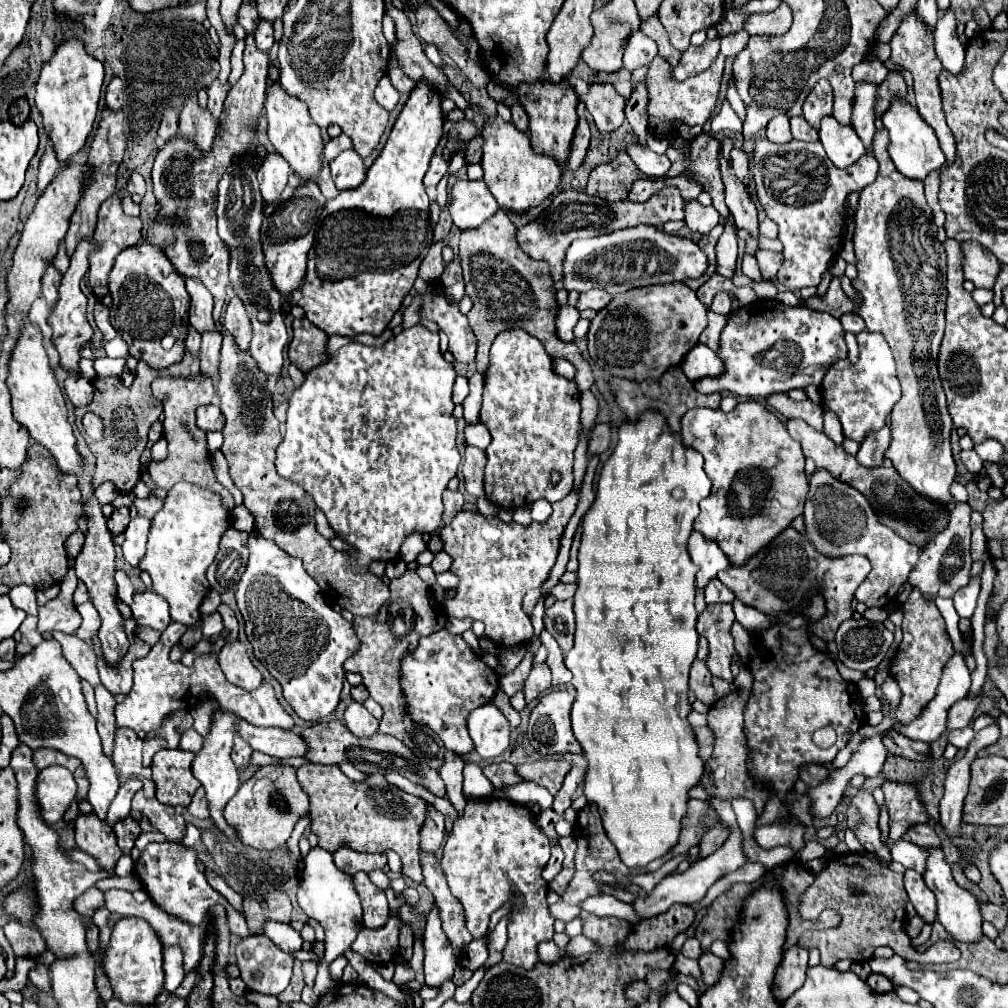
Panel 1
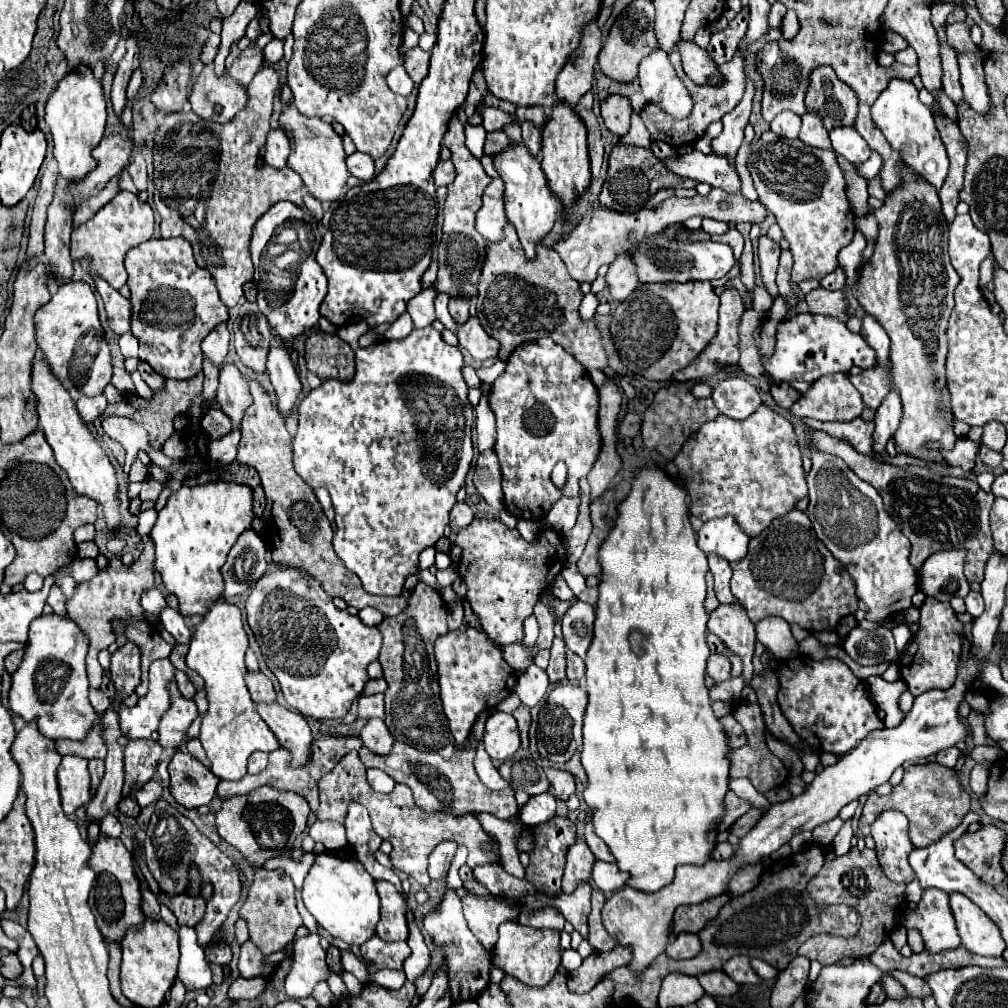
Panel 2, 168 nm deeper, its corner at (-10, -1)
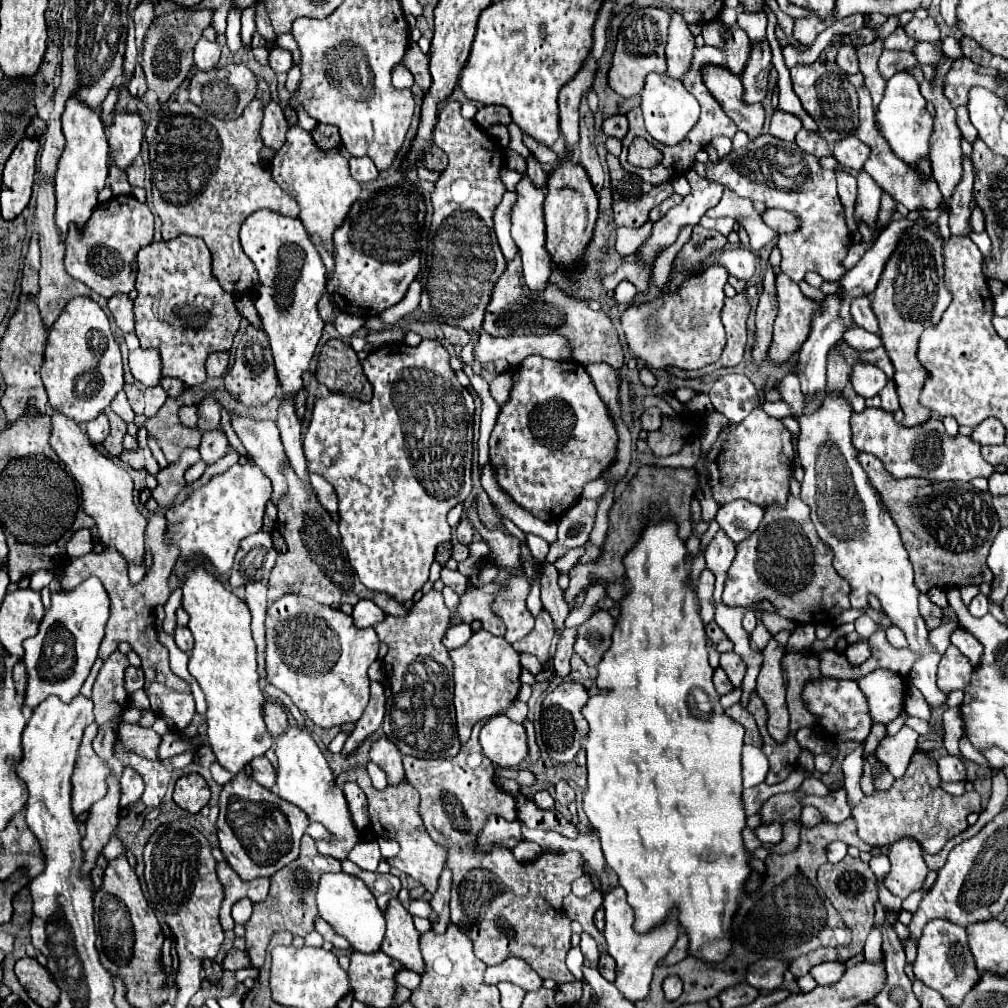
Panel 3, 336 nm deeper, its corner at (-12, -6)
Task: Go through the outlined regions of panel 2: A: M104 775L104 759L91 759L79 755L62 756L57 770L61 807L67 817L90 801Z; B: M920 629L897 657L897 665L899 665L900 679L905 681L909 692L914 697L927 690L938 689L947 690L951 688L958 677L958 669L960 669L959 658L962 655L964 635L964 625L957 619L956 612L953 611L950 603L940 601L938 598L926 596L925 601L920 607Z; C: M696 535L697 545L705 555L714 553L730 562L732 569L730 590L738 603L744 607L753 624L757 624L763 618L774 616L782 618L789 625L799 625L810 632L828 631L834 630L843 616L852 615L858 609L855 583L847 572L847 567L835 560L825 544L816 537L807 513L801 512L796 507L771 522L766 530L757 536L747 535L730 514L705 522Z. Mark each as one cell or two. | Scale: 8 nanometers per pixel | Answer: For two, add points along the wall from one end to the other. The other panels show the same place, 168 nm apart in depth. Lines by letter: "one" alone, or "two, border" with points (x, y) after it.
A: two, border (89, 760), (87, 768), (90, 775), (92, 793)
B: one
C: two, border (750, 537), (746, 553), (730, 563)

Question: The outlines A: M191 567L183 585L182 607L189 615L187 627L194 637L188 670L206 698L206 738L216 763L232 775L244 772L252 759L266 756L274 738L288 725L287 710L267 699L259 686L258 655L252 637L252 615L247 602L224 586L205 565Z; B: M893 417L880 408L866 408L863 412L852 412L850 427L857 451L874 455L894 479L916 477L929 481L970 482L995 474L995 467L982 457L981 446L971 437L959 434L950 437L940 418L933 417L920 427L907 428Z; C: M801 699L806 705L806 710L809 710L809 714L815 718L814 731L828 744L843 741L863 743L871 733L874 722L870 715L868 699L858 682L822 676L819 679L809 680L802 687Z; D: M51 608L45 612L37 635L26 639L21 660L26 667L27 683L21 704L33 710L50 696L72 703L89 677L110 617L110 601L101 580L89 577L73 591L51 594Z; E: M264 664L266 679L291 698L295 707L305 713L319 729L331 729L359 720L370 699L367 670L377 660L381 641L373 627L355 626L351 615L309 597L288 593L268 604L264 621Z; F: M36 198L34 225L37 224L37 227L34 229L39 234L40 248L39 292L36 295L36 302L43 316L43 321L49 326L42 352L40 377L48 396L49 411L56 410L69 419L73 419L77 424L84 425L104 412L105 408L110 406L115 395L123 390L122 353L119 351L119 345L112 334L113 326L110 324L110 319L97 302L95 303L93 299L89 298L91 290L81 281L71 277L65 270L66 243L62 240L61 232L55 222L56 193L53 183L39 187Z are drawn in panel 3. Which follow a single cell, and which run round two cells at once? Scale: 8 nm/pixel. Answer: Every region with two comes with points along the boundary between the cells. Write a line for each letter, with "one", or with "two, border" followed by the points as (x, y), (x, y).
A: two, border (266, 698), (261, 705), (262, 718), (267, 730), (274, 737)
B: one
C: one
D: one
E: one
F: two, border (88, 296), (79, 295), (71, 298), (49, 327)

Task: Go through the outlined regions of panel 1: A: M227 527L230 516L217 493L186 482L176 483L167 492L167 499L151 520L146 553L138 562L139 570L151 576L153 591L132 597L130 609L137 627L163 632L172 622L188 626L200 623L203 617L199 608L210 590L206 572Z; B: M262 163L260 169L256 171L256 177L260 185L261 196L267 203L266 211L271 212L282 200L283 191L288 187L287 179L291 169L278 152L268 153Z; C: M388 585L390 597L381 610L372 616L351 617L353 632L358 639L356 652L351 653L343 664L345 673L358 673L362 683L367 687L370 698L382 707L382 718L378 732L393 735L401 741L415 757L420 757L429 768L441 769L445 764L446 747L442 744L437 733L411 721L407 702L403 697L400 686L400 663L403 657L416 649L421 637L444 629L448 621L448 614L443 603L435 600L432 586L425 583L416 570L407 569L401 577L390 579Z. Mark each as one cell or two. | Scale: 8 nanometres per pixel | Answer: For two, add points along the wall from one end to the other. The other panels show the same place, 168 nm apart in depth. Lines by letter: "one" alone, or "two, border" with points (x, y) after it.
A: two, border (153, 591), (160, 594), (166, 601), (172, 621)
B: one
C: one

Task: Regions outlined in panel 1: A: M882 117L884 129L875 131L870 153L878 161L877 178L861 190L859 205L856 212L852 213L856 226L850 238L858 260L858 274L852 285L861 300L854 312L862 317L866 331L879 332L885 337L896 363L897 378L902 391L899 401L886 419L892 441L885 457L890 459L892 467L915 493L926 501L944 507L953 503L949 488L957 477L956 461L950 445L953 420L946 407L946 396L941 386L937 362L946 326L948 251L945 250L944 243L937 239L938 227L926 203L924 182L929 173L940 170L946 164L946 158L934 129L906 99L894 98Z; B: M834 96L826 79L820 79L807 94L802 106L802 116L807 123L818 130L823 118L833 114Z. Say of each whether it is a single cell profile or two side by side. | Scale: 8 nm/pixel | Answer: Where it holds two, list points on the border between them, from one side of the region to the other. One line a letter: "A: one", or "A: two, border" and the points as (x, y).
A: two, border (885, 128), (888, 136), (887, 152), (894, 166), (908, 178), (923, 182)
B: one

